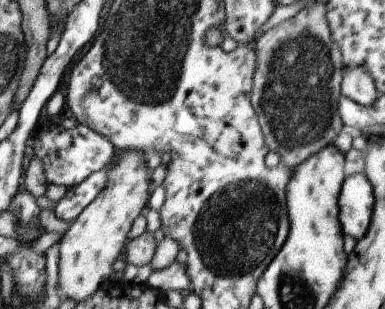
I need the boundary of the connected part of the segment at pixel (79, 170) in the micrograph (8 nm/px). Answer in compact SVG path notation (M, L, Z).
M59 123L50 127L37 126L33 138L36 139L34 153L41 160L47 183L61 184L73 188L81 184L90 174L103 170L117 158L117 150L110 140L97 134L91 127L78 124L73 129L65 129Z

